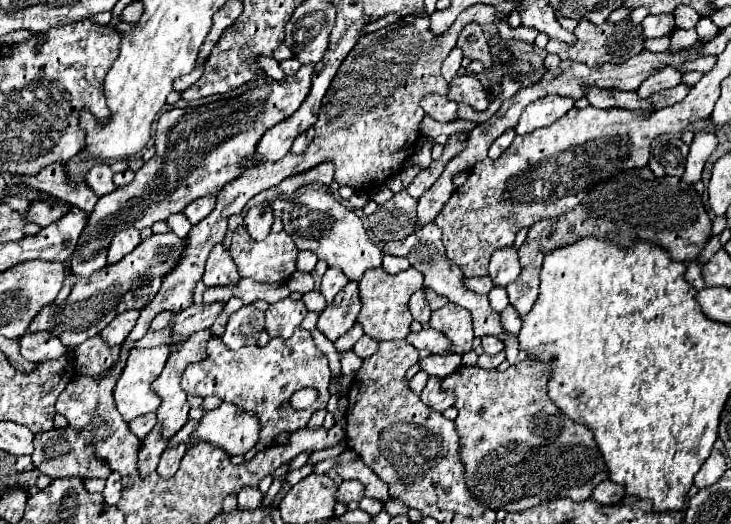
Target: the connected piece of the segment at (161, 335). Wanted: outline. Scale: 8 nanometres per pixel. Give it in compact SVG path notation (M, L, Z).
M170 326L164 328L164 332L152 332L148 330L148 334L140 340L134 342L132 348L144 348L144 346L160 346L160 344L168 344L170 342Z

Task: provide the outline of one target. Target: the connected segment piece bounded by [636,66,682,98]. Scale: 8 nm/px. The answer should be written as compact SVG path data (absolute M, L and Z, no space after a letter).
M672 66L660 68L656 74L652 74L650 78L646 78L646 80L640 84L640 88L636 90L636 94L648 98L650 94L654 94L654 92L658 92L658 90L678 86L678 84L680 84L680 78L682 78L682 74L676 72Z

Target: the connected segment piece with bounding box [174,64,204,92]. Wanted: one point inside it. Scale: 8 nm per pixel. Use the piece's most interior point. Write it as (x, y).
(181, 83)

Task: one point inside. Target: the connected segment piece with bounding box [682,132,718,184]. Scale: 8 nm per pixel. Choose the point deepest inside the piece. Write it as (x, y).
(703, 145)

